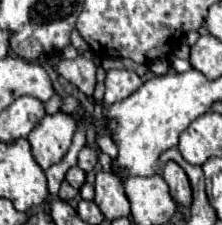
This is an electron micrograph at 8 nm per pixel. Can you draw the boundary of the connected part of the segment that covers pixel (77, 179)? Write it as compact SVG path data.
M72 166L68 172L66 172L66 182L74 188L80 188L84 182L86 182L86 172L78 166Z

